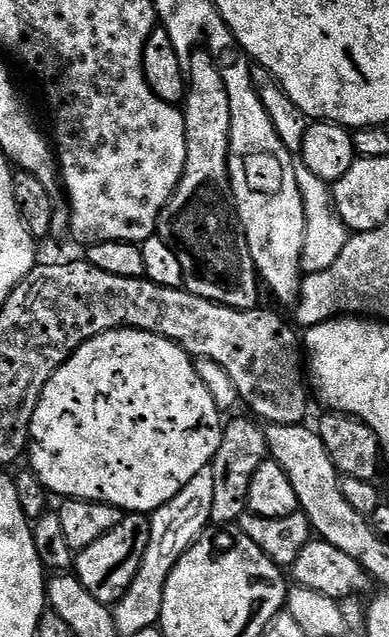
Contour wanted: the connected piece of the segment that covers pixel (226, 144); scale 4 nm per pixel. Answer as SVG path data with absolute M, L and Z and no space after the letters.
M195 50L190 53L184 88L188 142L186 165L172 198L160 214L156 234L168 242L176 258L180 258L180 270L184 270L182 283L186 291L236 310L257 308L260 304L260 277L246 236L242 233L230 185L232 110L222 71L209 52Z

